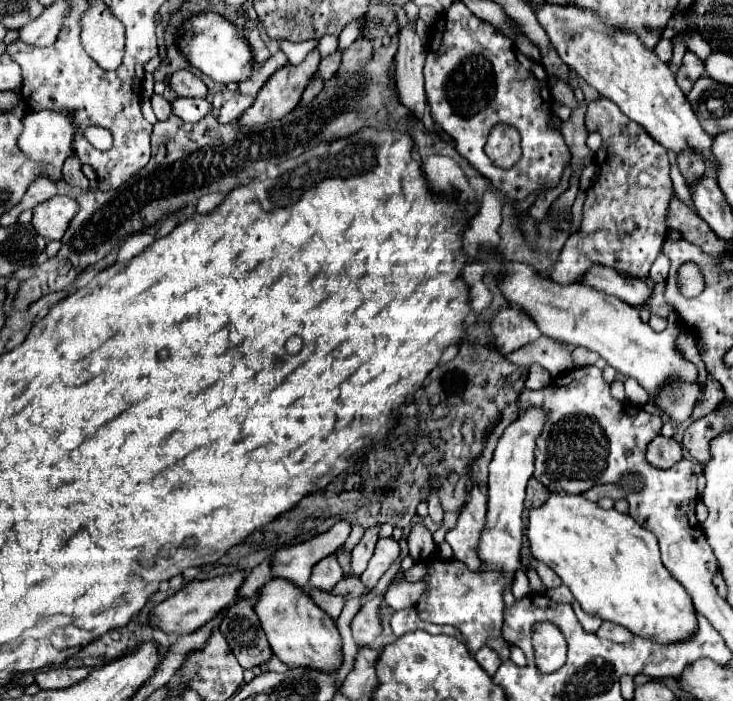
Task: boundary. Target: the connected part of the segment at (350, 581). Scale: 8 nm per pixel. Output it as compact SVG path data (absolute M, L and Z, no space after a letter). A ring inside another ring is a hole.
M343 577L333 589L331 589L333 595L345 595L345 597L355 597L355 595L363 595L365 589L363 589L363 583L359 581L359 577Z

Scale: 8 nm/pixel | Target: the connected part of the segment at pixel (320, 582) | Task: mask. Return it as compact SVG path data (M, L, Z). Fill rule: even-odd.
M329 555L315 565L311 579L309 579L309 585L315 589L321 589L321 591L329 591L341 577L343 577L343 571L337 563L337 557Z

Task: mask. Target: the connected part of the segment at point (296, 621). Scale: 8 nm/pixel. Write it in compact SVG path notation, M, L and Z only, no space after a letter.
M273 579L261 589L255 597L255 613L261 621L261 627L269 639L273 653L287 665L303 665L315 669L335 669L341 657L341 635L331 617L313 603L313 599L295 583L287 579Z

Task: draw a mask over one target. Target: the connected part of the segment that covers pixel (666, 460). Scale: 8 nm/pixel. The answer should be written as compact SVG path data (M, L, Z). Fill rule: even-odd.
M657 435L647 445L647 461L659 469L667 469L667 467L675 465L681 457L683 457L681 445L673 437L667 439L663 435Z

